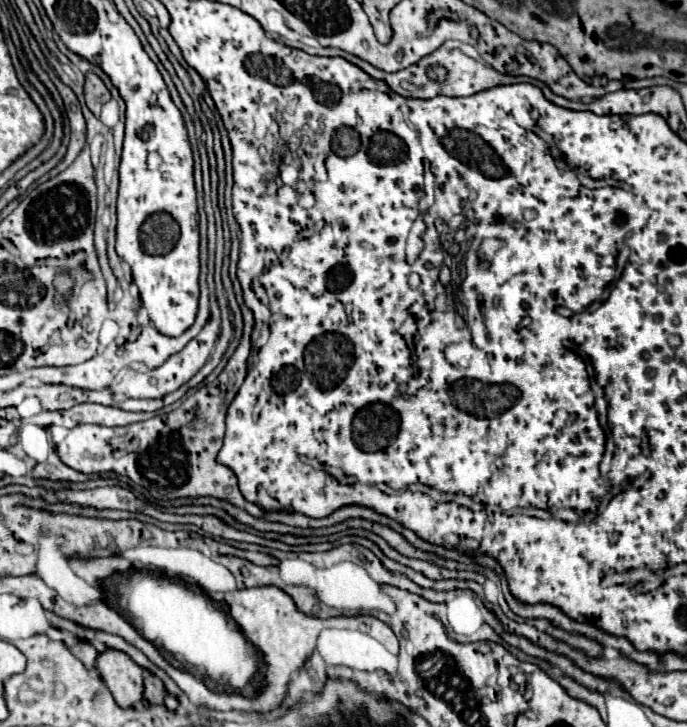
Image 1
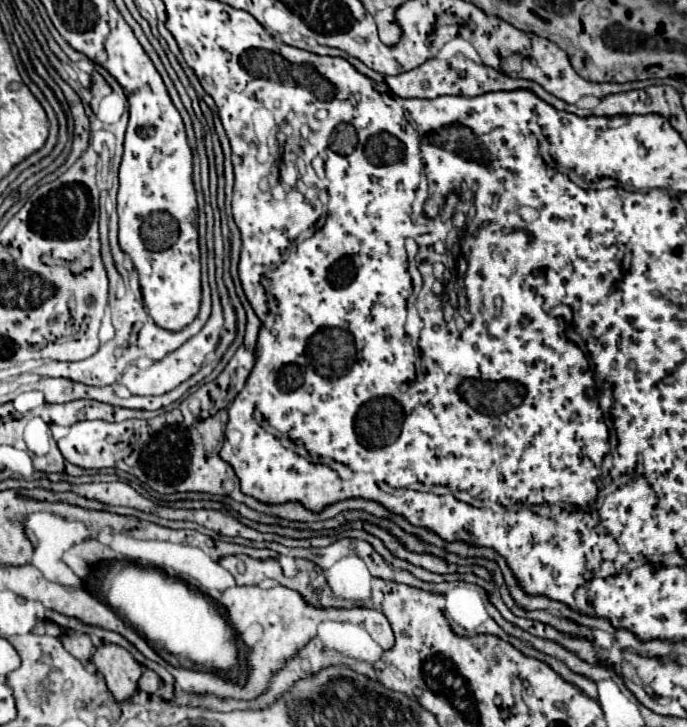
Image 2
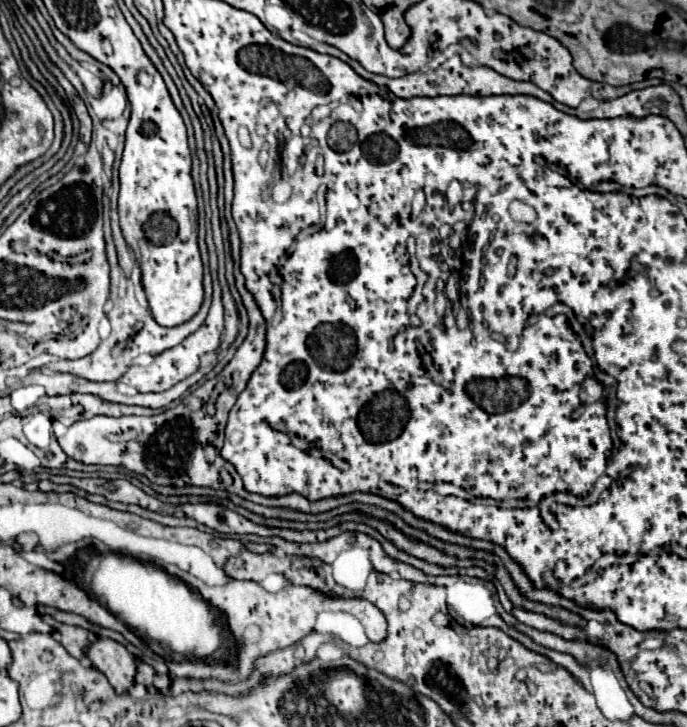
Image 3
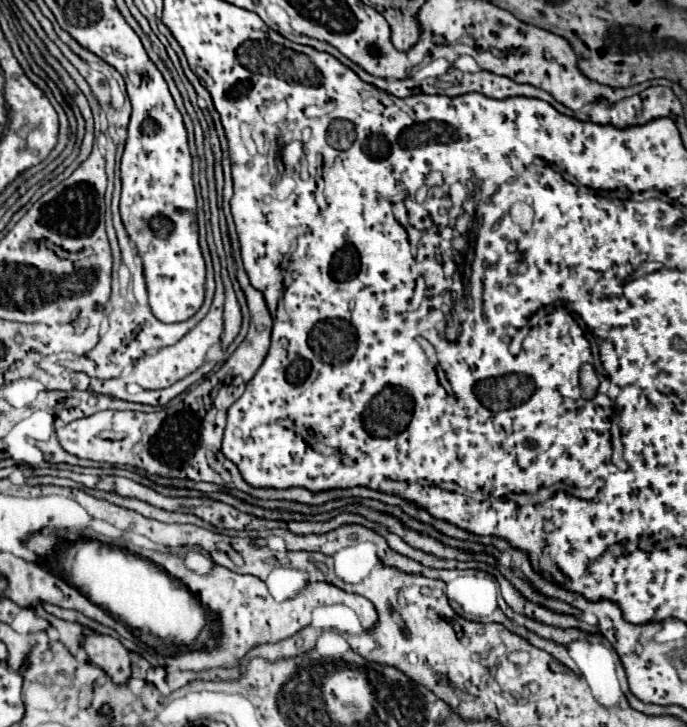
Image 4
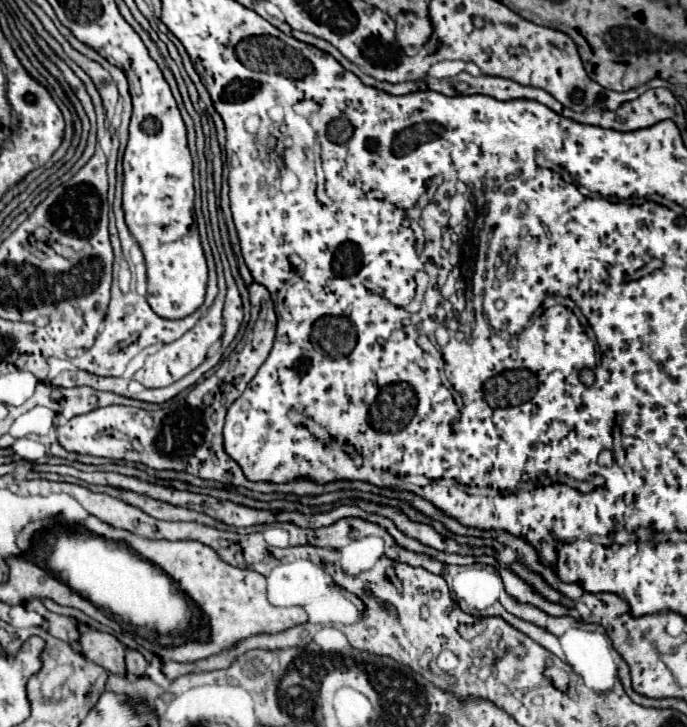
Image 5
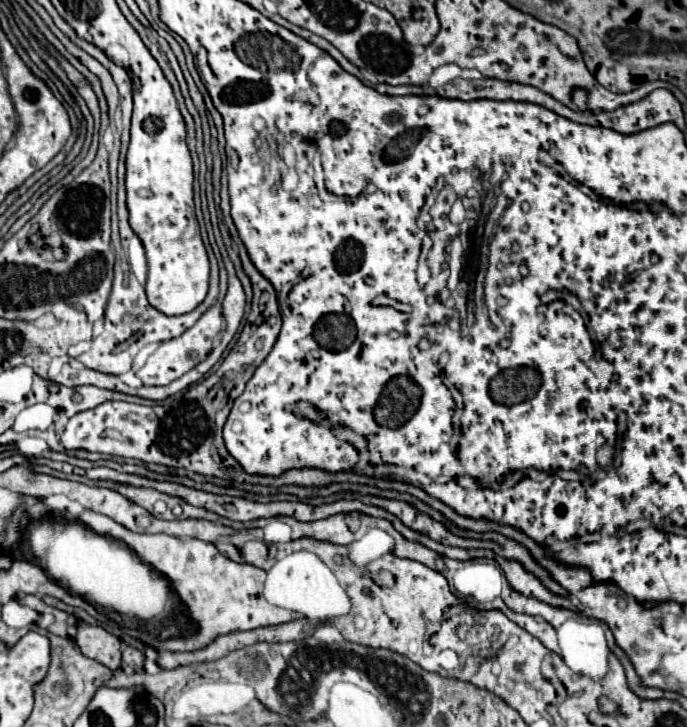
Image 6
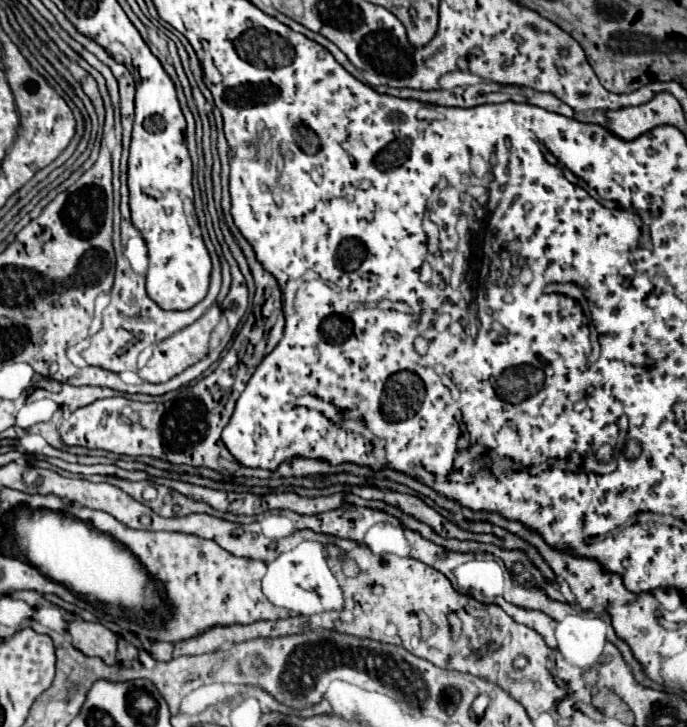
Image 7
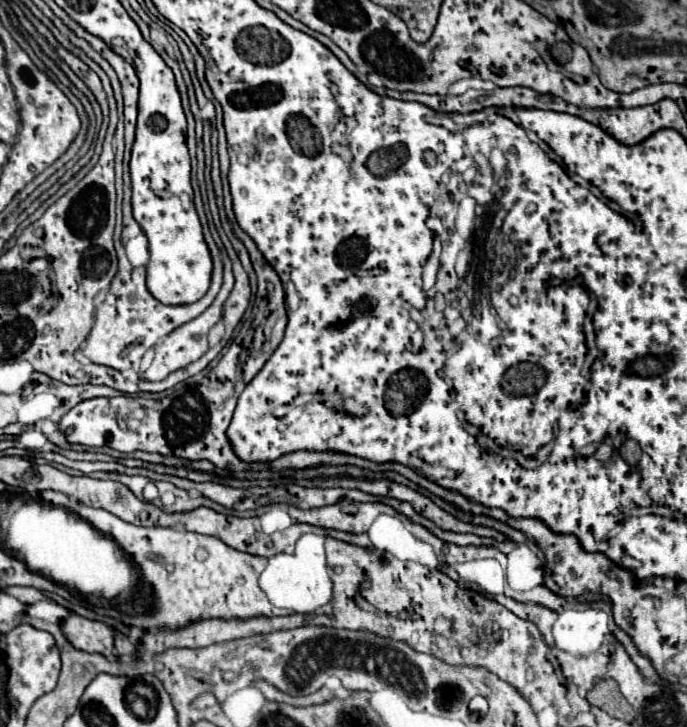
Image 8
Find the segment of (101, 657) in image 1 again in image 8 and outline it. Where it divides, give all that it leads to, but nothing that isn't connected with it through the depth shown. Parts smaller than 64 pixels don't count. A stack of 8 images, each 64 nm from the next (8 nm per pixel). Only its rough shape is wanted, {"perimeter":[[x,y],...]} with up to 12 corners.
{"perimeter":[[80,614],[60,622],[78,650],[114,654],[114,632]]}

